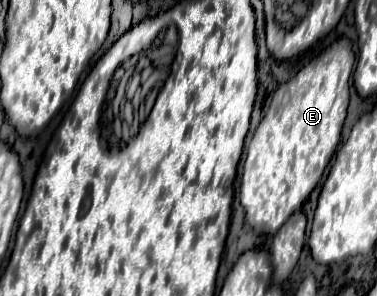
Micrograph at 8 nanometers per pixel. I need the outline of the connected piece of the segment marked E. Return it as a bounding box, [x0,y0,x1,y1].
[241,39,355,235]

